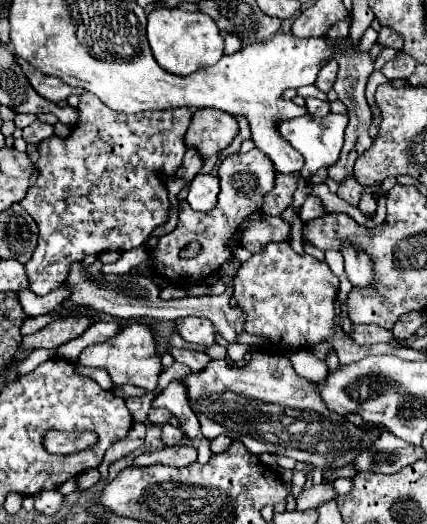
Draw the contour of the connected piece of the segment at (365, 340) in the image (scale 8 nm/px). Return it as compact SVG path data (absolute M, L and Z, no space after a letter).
M353 324L353 330L349 338L357 344L375 344L375 342L391 342L395 336L391 330L379 328L379 326L369 326L369 324Z

